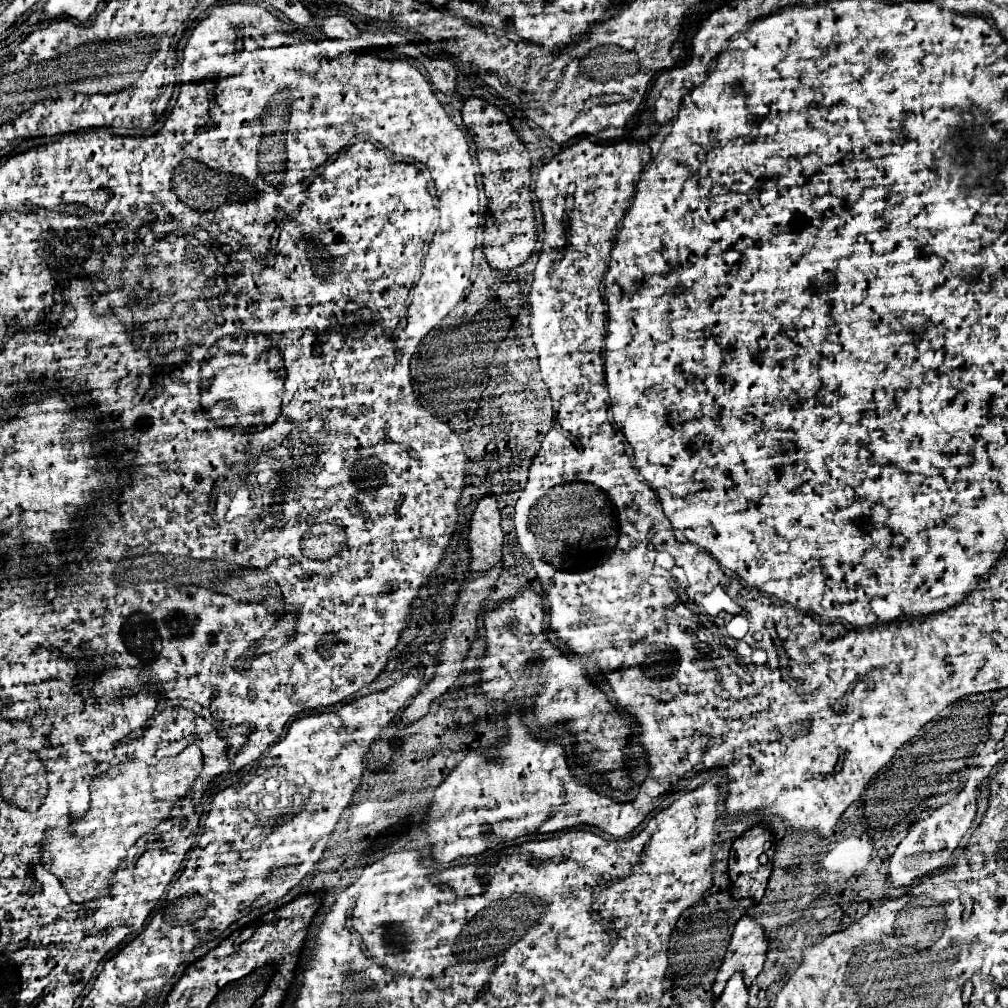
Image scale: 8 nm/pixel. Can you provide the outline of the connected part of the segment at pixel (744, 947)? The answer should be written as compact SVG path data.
M741 917L737 923L729 949L725 953L725 959L717 971L715 983L713 983L713 1001L717 1001L731 979L733 973L741 973L747 987L751 987L753 979L761 973L763 961L767 955L767 937L761 925L753 921L751 917Z

